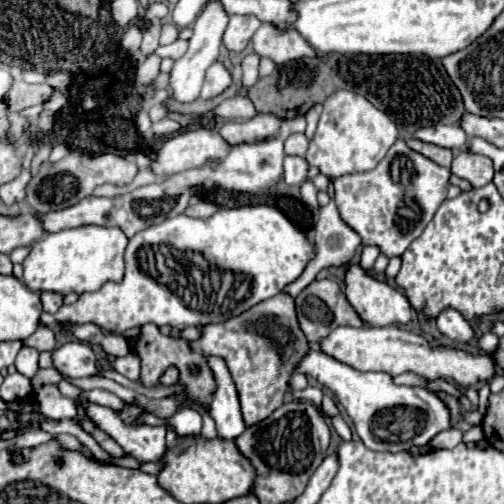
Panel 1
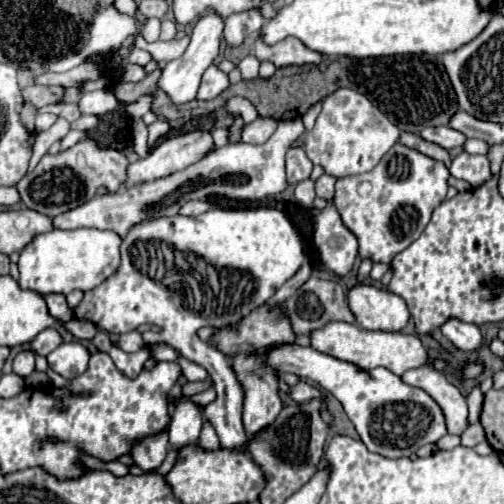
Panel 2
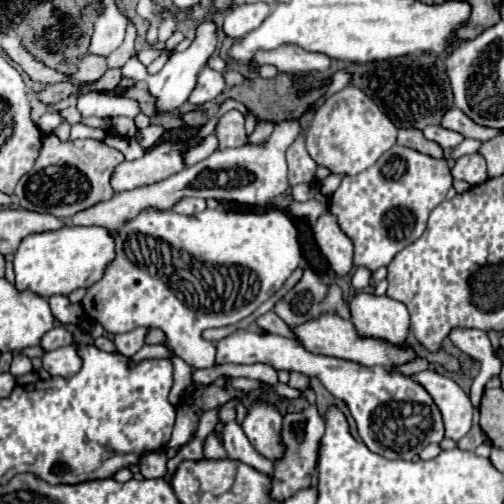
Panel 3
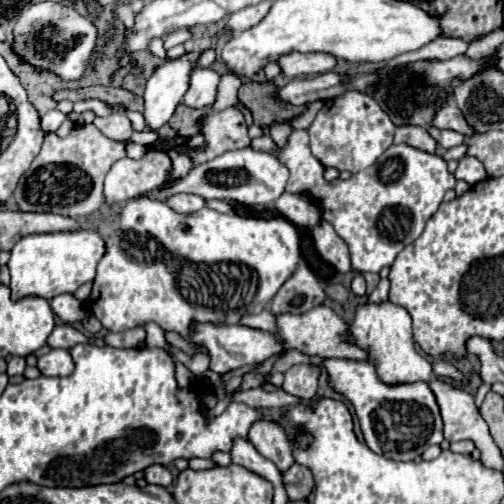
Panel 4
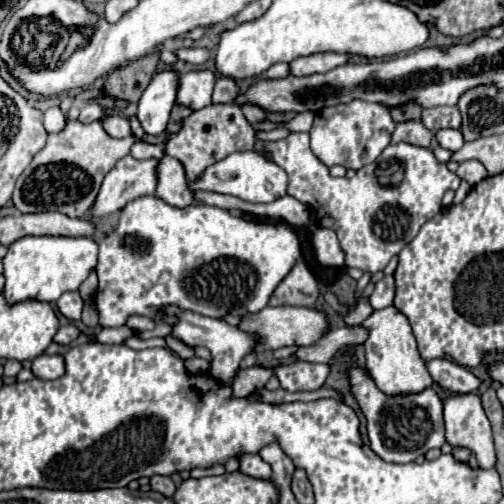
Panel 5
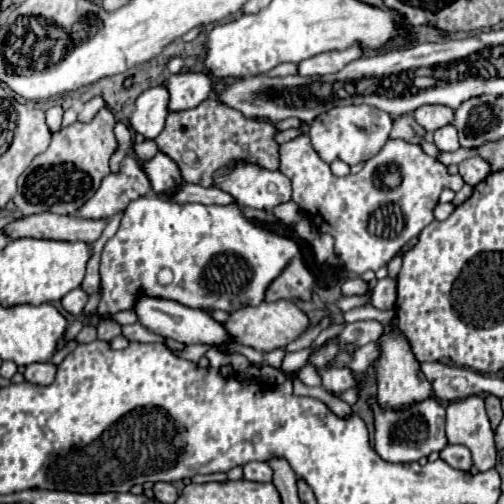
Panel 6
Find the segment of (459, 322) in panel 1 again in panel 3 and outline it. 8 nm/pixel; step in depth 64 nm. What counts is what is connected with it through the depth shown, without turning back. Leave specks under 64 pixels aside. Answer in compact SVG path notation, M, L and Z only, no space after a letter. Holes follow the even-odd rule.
M452 328L450 336L448 336L462 352L466 352L468 356L476 358L482 362L482 370L478 374L478 378L472 382L470 388L470 400L472 406L478 408L480 406L480 398L484 392L484 384L488 382L488 378L498 376L500 372L500 360L494 354L494 348L490 346L490 340L486 336L486 332L476 330L476 328Z

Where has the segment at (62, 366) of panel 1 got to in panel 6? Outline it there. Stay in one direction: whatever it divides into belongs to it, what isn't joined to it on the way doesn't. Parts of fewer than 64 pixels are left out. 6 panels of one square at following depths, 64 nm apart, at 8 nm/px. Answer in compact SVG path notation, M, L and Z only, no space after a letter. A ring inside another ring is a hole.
M48 360L48 362L36 362L36 364L26 366L24 378L28 382L32 382L32 384L46 386L46 384L52 384L52 380L56 378L56 370L58 370L58 366L52 360Z

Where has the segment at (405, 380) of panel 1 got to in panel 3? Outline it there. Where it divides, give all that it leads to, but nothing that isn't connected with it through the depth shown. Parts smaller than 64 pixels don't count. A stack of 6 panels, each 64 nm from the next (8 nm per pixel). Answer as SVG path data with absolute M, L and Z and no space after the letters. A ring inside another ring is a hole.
M428 368L428 372L420 372L420 376L410 378L416 380L420 386L424 386L426 392L434 398L444 418L446 438L460 440L462 436L466 436L472 426L472 414L474 414L468 394L464 394L454 380L442 376L432 368Z

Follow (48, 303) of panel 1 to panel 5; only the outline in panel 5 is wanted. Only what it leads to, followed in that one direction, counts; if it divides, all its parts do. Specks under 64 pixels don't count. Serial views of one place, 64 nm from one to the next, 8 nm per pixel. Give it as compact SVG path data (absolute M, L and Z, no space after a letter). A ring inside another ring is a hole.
M64 292L64 294L56 300L56 308L58 308L58 312L60 312L64 318L68 318L68 320L80 320L84 302L82 302L82 298L80 298L78 292Z

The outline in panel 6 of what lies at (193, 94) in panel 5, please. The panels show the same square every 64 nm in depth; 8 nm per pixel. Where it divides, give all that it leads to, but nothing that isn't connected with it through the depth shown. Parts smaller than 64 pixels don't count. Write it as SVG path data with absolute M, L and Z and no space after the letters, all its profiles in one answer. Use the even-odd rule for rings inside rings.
M206 72L170 74L166 76L164 84L170 90L170 112L200 106L212 94L214 88L214 82Z

